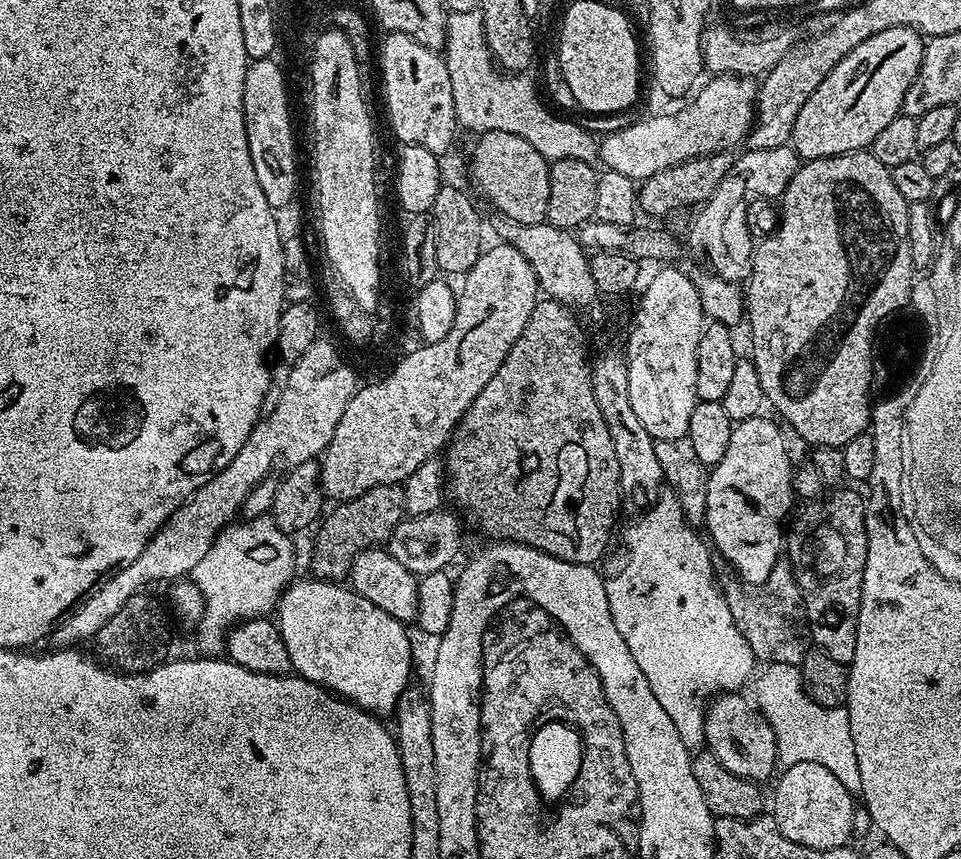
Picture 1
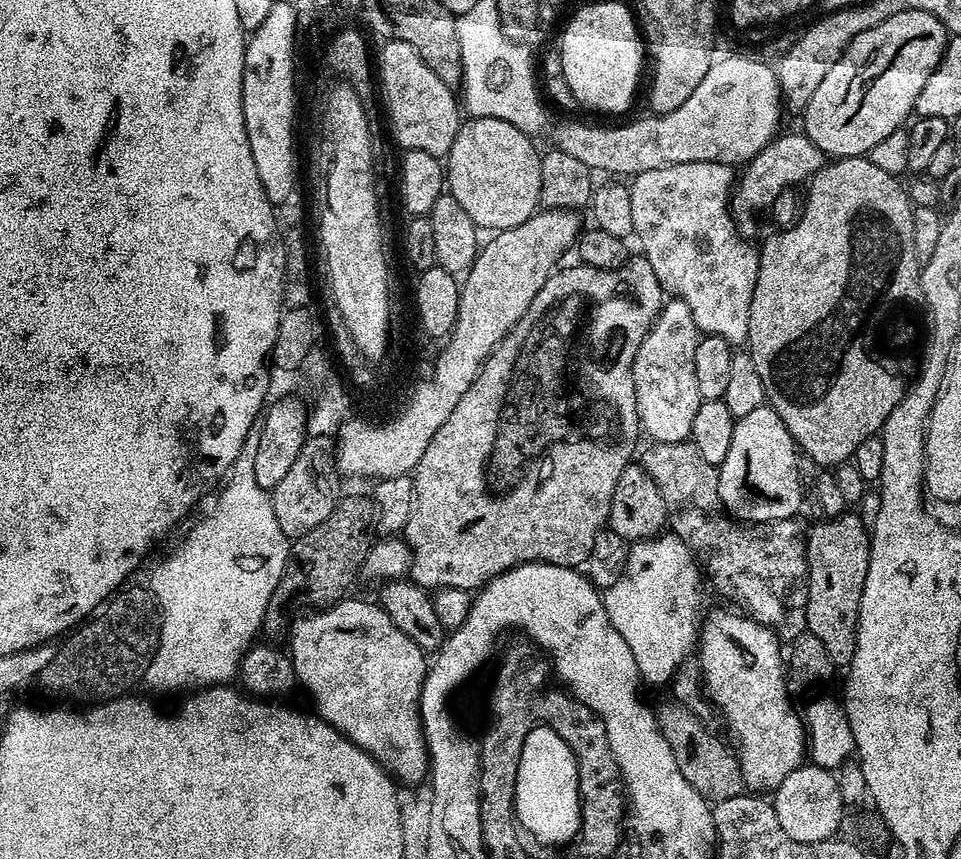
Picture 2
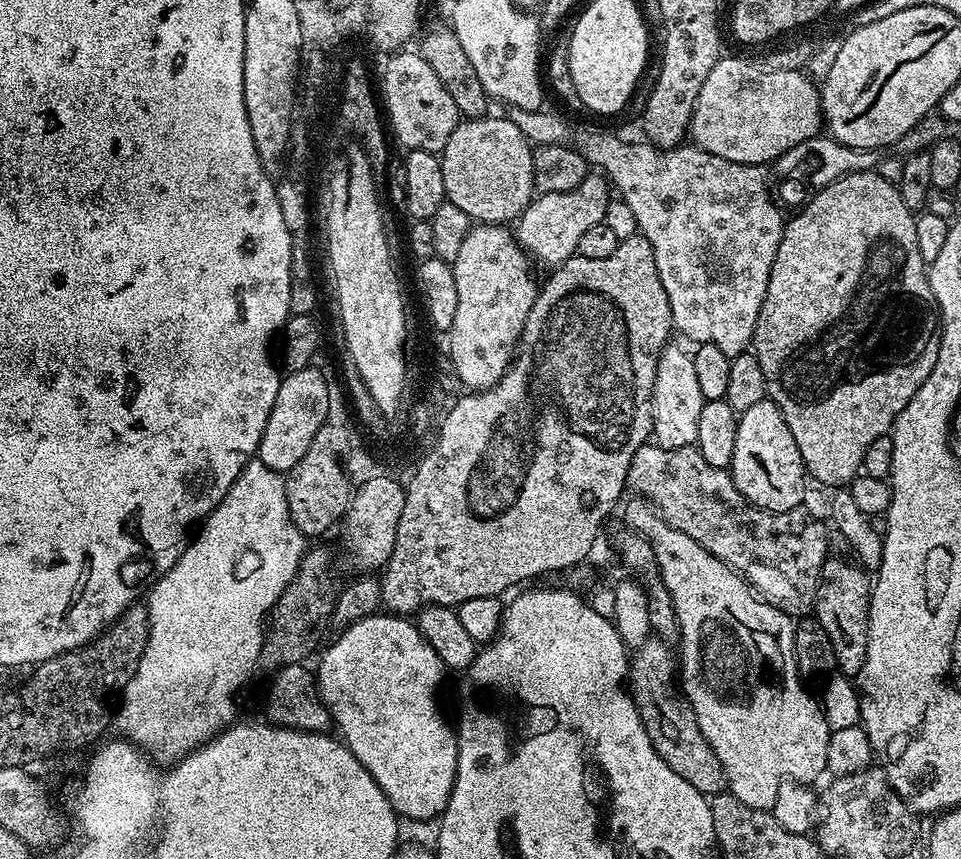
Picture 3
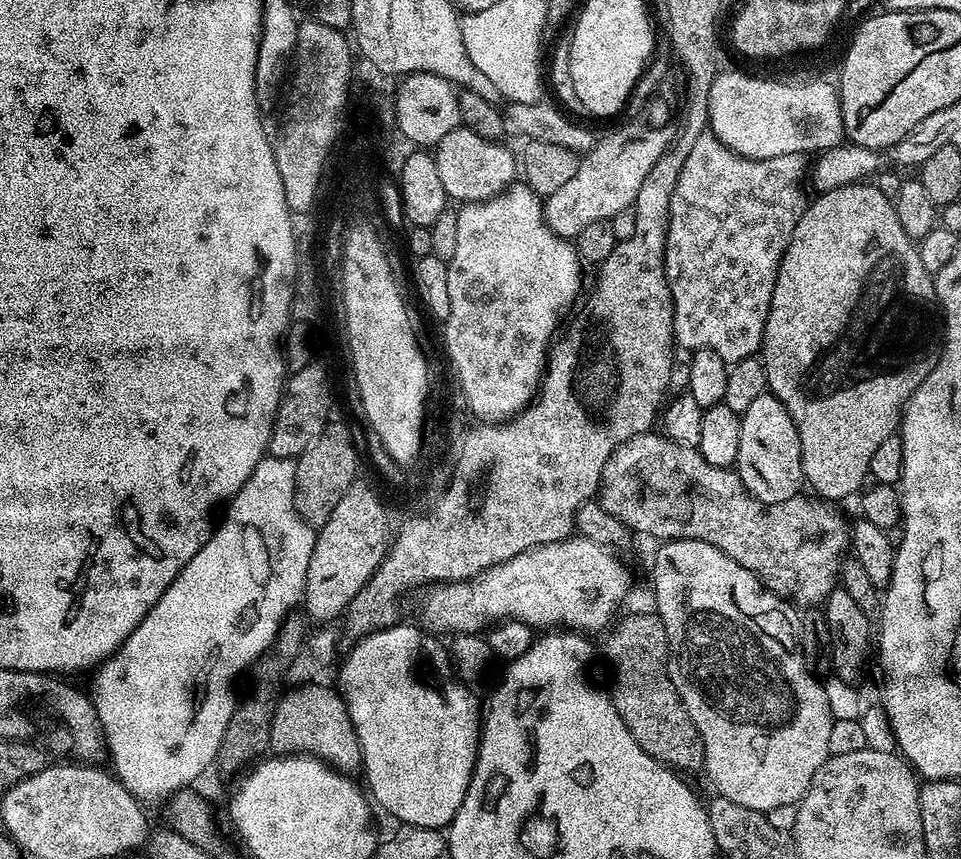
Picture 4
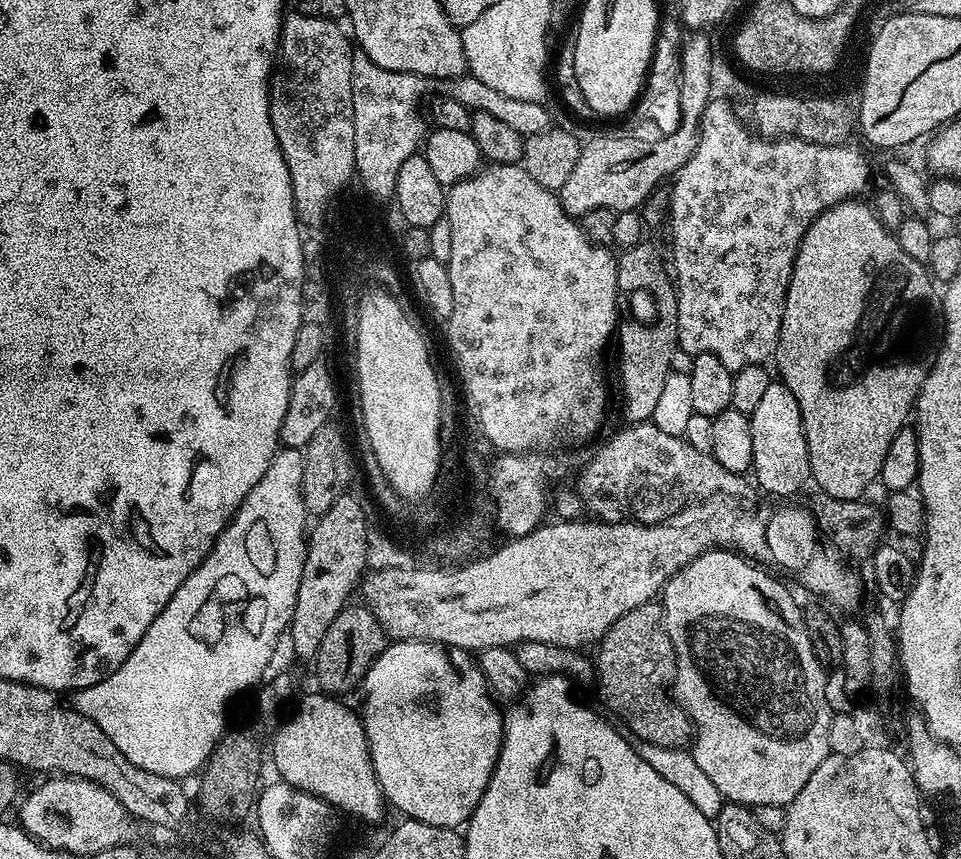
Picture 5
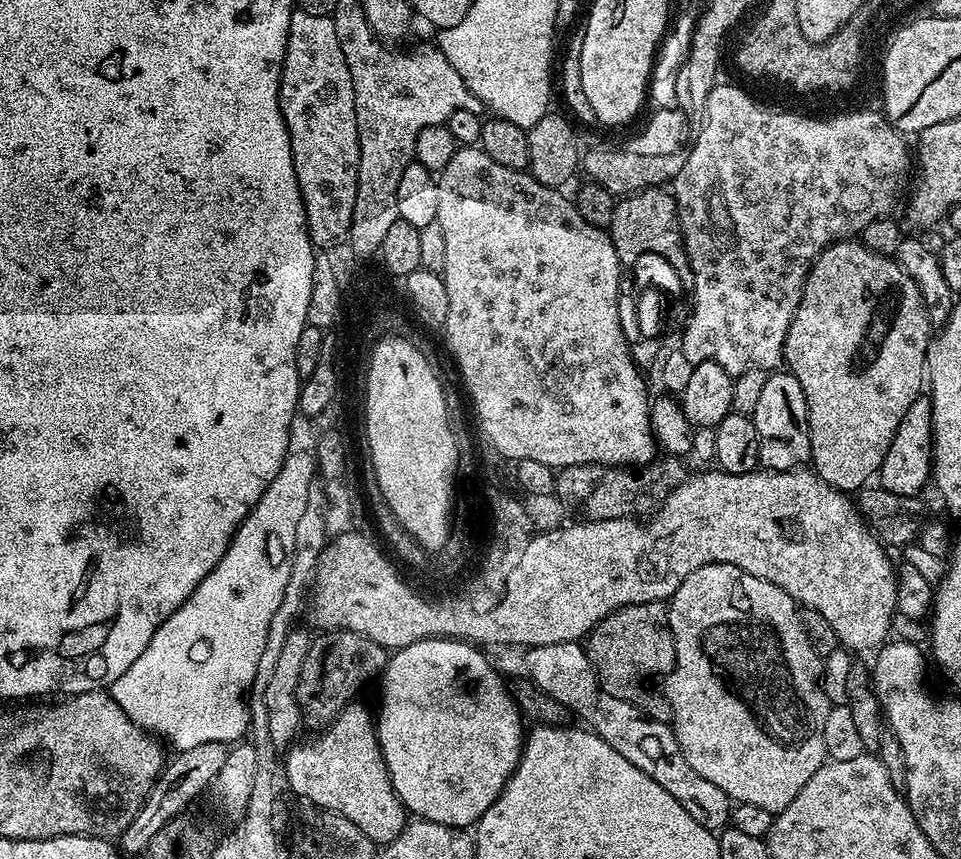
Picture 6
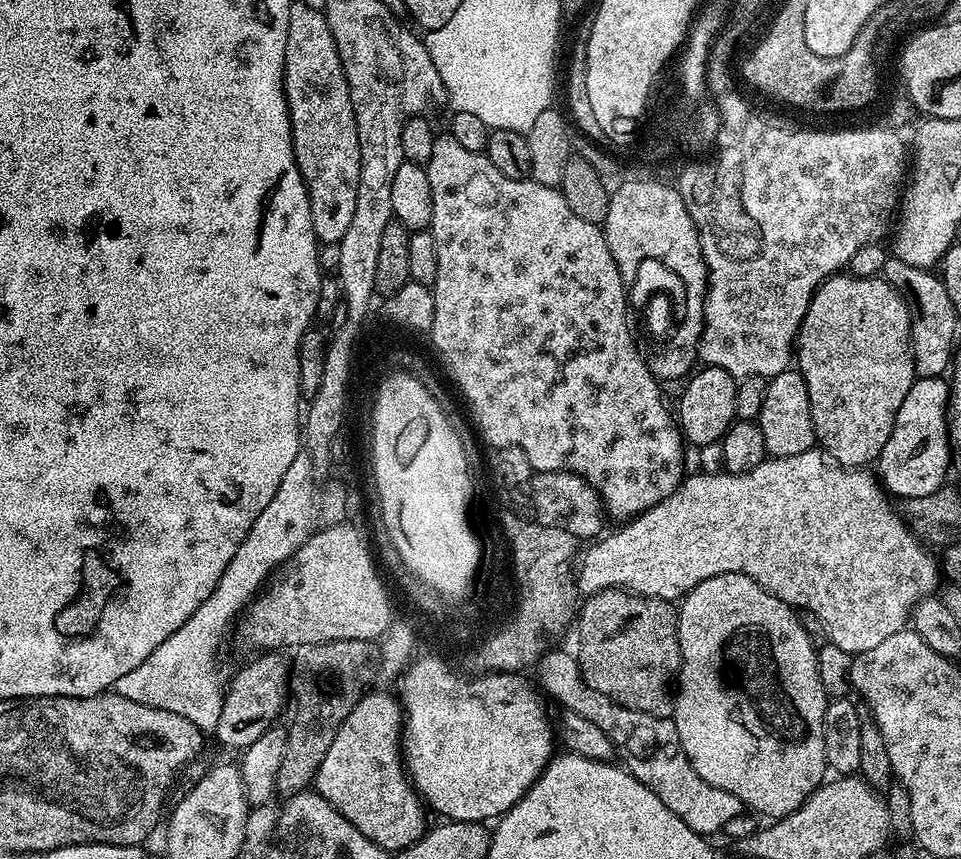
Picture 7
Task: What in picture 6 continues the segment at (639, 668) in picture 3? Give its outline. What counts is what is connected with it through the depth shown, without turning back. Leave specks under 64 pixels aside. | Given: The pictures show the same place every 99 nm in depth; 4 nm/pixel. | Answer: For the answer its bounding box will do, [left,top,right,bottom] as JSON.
[586,601,676,721]

